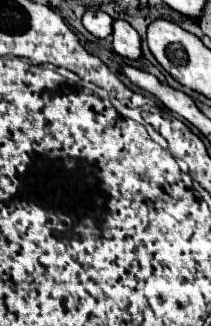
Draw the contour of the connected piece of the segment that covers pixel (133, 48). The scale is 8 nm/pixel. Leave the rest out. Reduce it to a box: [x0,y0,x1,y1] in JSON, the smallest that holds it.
[113,20,141,60]

